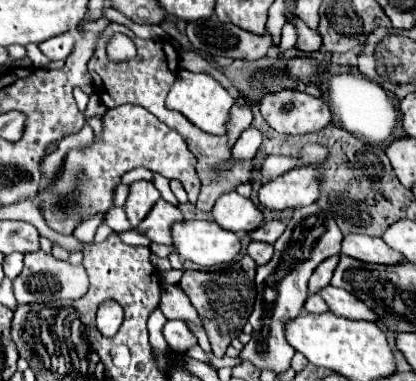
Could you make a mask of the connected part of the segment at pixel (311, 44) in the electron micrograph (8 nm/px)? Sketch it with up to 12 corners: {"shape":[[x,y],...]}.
{"shape":[[295,18],[297,48],[313,52],[321,48],[319,32]]}

